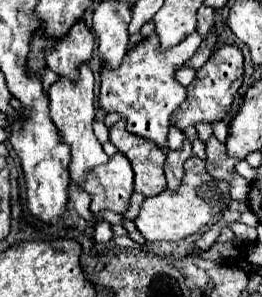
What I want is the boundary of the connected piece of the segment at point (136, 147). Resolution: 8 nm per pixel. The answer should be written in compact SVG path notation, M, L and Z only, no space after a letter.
M123 120L109 128L109 140L129 158L135 170L135 192L143 196L157 196L167 188L163 172L165 154L153 142L127 132Z

